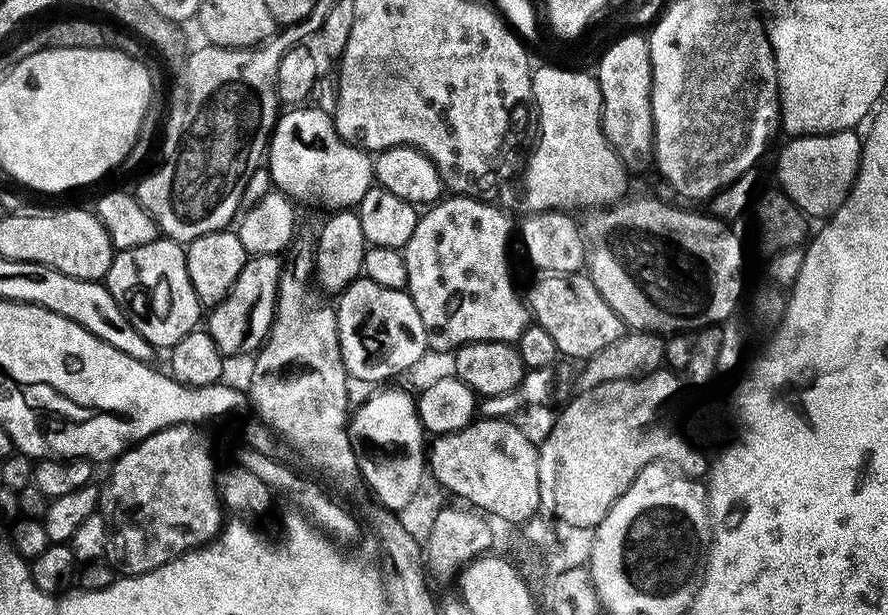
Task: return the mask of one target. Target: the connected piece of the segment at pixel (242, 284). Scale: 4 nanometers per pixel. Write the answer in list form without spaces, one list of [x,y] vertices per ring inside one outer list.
[[[279,255],[252,256],[242,266],[242,274],[238,274],[234,286],[230,286],[222,302],[209,311],[212,312],[209,316],[207,313],[206,331],[225,358],[240,356],[243,352],[255,353],[267,340],[272,320],[276,316],[276,294],[281,267]]]

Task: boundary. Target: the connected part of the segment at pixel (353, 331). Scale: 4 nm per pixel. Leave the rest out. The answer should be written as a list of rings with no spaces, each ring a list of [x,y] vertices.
[[[359,277],[339,295],[336,302],[339,344],[343,364],[351,379],[380,382],[418,363],[428,350],[428,339],[418,308],[405,289],[389,290]]]

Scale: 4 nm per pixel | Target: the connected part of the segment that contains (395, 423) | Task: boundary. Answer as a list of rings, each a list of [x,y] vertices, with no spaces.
[[[388,388],[372,395],[356,412],[350,420],[351,433],[359,440],[366,442],[366,454],[359,457],[361,479],[374,490],[379,499],[379,505],[395,512],[403,512],[415,498],[425,476],[427,469],[427,443],[426,431],[420,420],[417,401],[406,391],[398,388]]]

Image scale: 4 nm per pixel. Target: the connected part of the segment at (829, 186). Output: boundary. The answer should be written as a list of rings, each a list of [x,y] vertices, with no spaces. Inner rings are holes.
[[[855,131],[830,132],[826,136],[797,136],[789,139],[788,145],[776,160],[776,176],[780,179],[779,191],[797,204],[805,217],[831,217],[842,206],[856,171],[860,169],[861,137]]]

